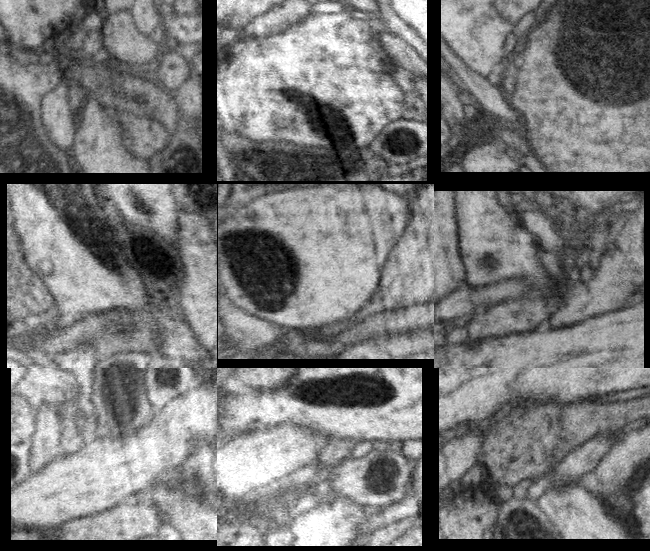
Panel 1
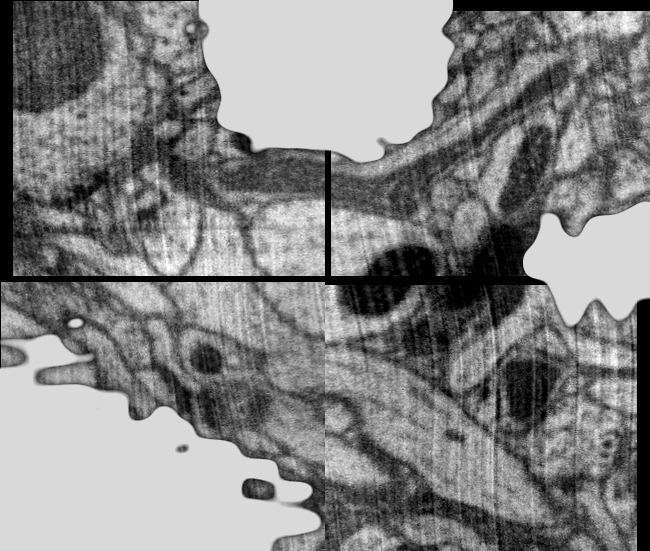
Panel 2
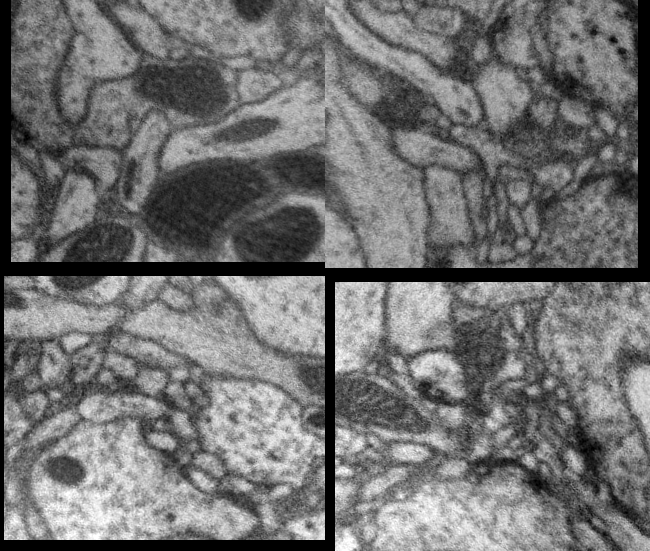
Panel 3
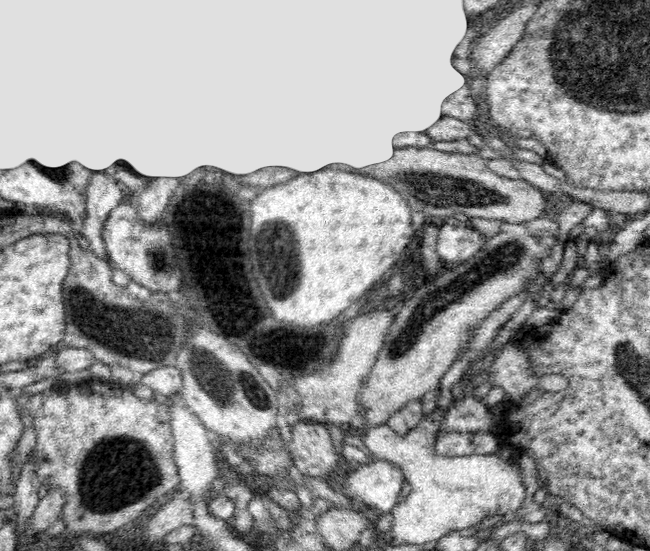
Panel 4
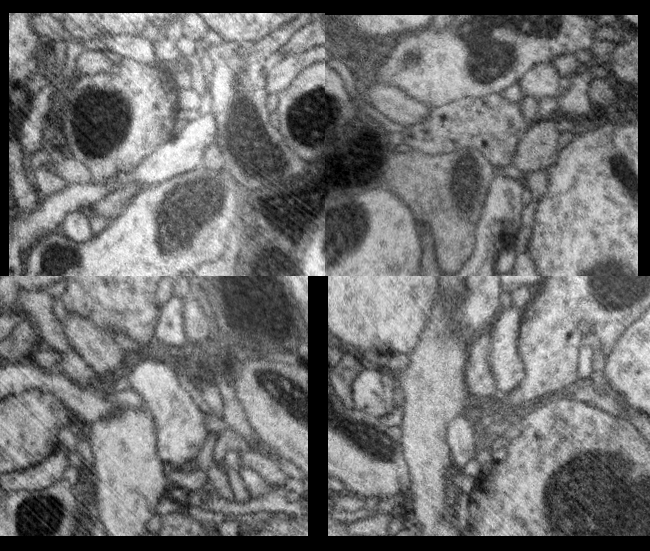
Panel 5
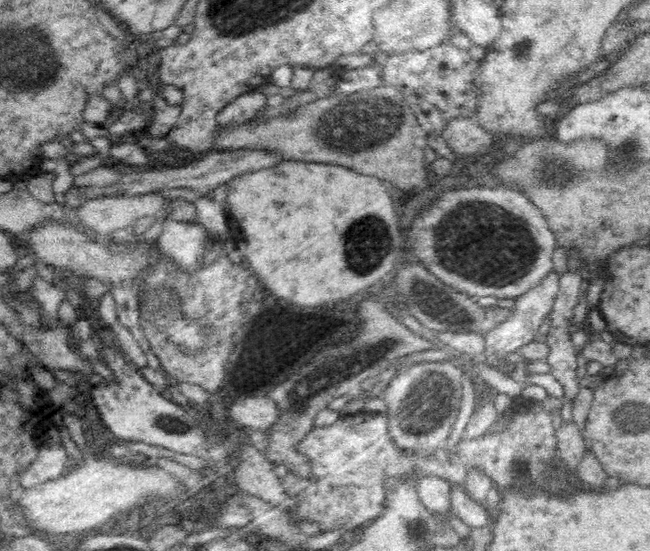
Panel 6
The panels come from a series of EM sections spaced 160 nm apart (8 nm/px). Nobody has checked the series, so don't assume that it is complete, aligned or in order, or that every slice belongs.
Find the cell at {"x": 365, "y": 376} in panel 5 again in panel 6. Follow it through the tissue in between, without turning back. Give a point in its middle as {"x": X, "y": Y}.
{"x": 185, "y": 245}

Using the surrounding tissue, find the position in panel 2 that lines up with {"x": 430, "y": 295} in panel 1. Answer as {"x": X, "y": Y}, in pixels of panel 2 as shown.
{"x": 211, "y": 317}

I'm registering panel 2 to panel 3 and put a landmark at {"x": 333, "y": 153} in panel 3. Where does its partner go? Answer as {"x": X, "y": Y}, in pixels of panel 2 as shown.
{"x": 369, "y": 382}

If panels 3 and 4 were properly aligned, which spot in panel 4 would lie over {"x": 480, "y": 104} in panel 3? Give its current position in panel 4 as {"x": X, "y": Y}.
{"x": 377, "y": 507}

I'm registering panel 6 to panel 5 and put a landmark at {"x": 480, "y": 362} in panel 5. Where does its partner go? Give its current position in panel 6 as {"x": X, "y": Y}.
{"x": 201, "y": 136}

